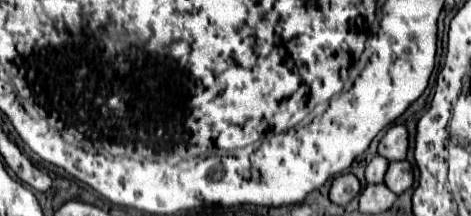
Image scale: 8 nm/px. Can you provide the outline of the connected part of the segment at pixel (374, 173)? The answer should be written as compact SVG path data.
M376 155L366 167L366 181L368 183L382 183L388 171L388 161L382 155Z

